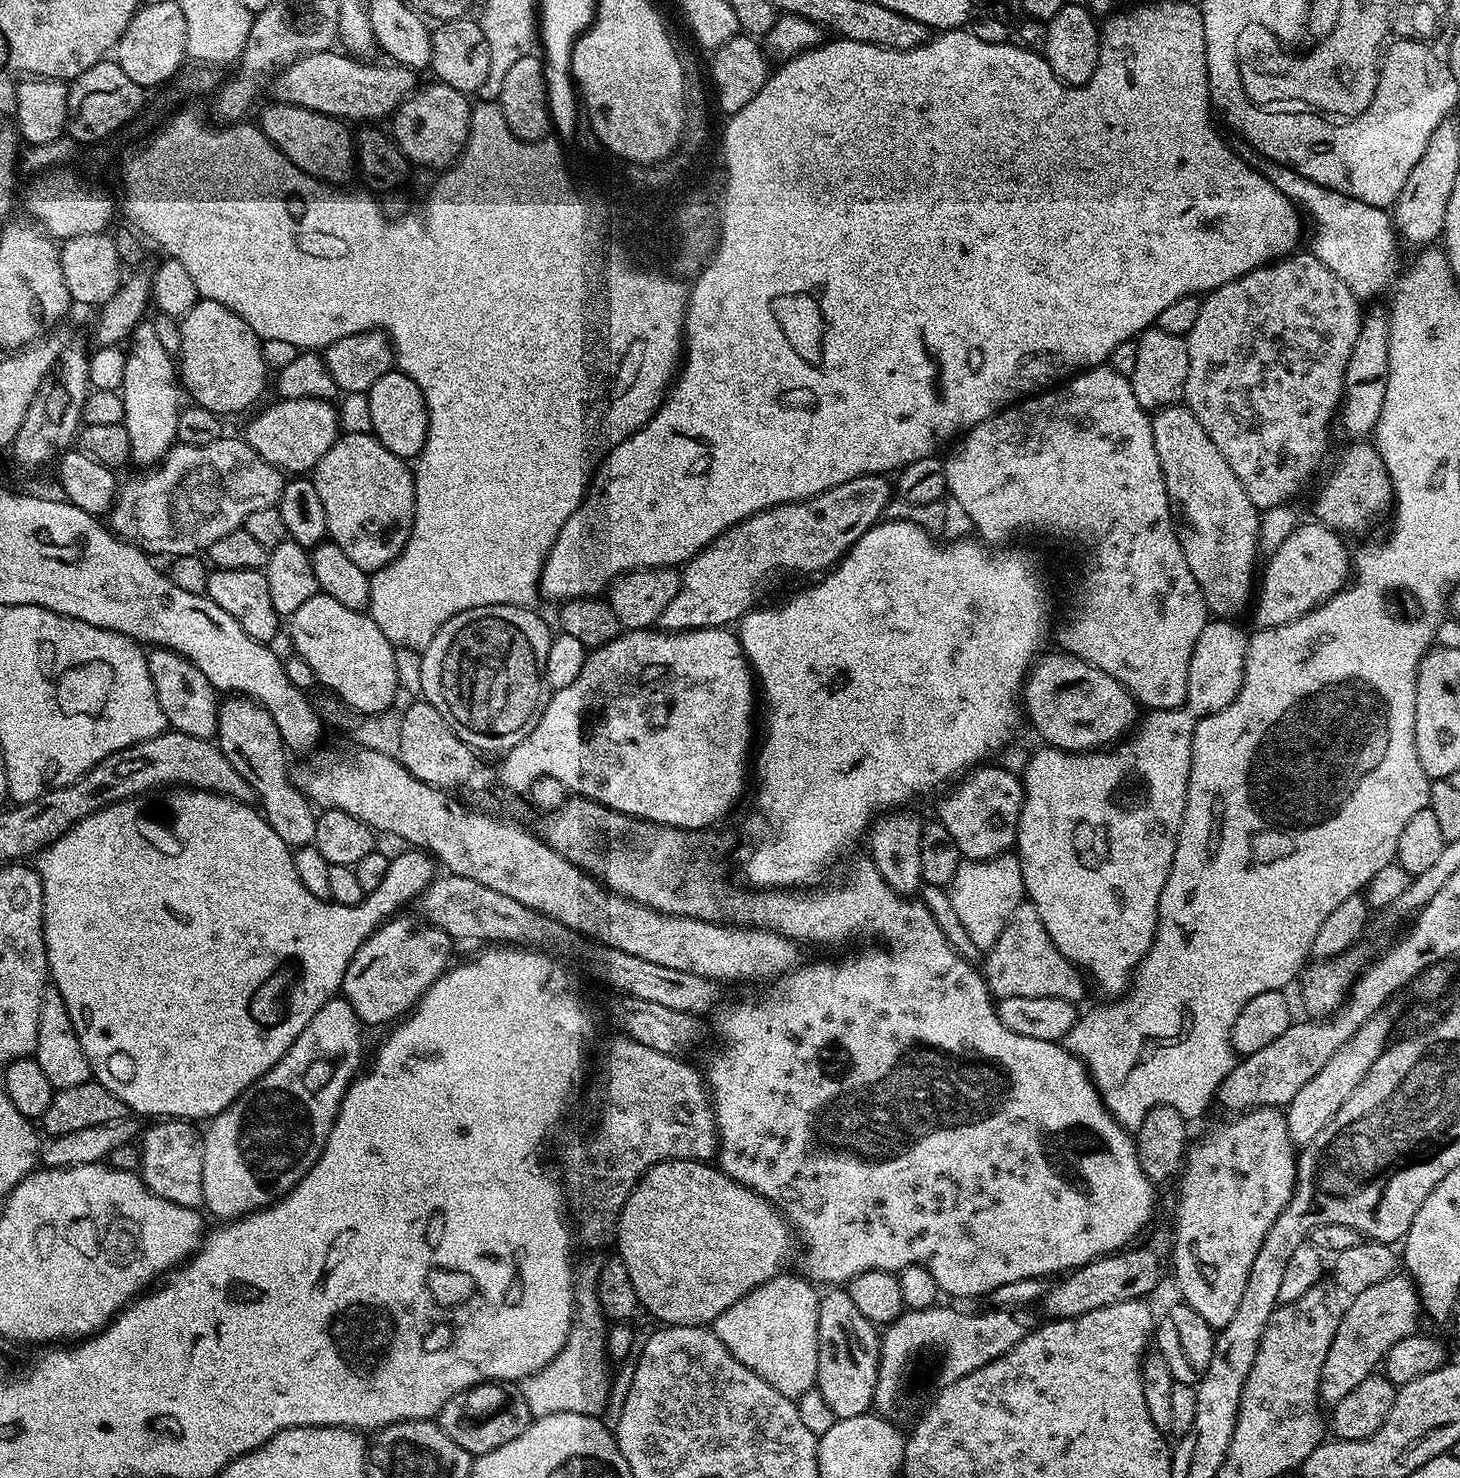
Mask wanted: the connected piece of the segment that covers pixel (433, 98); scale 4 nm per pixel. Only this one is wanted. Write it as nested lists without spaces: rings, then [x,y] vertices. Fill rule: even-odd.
[[[439,82],[417,87],[406,97],[391,117],[391,135],[413,165],[444,170],[456,163],[465,144],[468,143],[468,127],[472,104],[463,92]]]

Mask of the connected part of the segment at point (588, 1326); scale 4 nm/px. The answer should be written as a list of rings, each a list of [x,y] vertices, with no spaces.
[[[588,1254],[584,1265],[579,1265],[574,1280],[576,1290],[576,1315],[572,1318],[572,1329],[555,1358],[542,1370],[519,1381],[518,1387],[526,1406],[530,1406],[533,1417],[546,1414],[586,1414],[599,1417],[608,1404],[608,1367],[606,1359],[606,1317],[596,1300],[596,1279],[605,1257]]]

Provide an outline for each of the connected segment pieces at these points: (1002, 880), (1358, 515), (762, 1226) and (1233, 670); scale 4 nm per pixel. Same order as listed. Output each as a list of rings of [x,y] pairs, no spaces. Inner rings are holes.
[[[1015,854],[996,856],[992,860],[964,860],[958,866],[951,884],[947,885],[948,900],[962,931],[976,948],[987,950],[998,942],[1002,930],[1010,922],[1014,910],[1025,903],[1020,857]]]
[[[1352,442],[1332,468],[1328,481],[1316,496],[1316,516],[1319,523],[1339,534],[1368,532],[1394,508],[1392,483],[1375,443]]]
[[[667,1160],[661,1164],[655,1164],[632,1187],[632,1192],[620,1208],[620,1221],[616,1223],[614,1248],[616,1244],[615,1251],[622,1258],[622,1262],[626,1262],[626,1270],[630,1273],[630,1282],[634,1282],[636,1299],[643,1311],[645,1308],[654,1319],[660,1320],[656,1322],[664,1326],[677,1324],[678,1326],[698,1328],[715,1325],[716,1319],[726,1310],[730,1310],[730,1306],[734,1306],[734,1302],[738,1302],[746,1294],[750,1294],[750,1290],[754,1290],[759,1284],[765,1284],[770,1278],[781,1275],[780,1263],[787,1258],[788,1251],[792,1248],[792,1236],[794,1240],[793,1229],[779,1208],[774,1207],[758,1193],[742,1187],[734,1178],[727,1176],[719,1166],[713,1166],[703,1160]]]
[[[1210,620],[1195,642],[1187,674],[1185,707],[1193,716],[1209,716],[1225,709],[1236,700],[1244,681],[1245,659],[1248,657],[1247,635],[1228,620]]]

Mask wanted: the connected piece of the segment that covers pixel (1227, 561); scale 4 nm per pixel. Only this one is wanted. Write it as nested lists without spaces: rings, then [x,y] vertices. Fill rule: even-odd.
[[[1183,403],[1171,404],[1169,408],[1161,408],[1152,416],[1152,433],[1154,434],[1154,450],[1158,450],[1158,462],[1162,466],[1162,474],[1166,482],[1166,490],[1168,491],[1168,501],[1173,506],[1175,515],[1178,517],[1176,524],[1176,536],[1180,540],[1182,546],[1182,554],[1186,554],[1186,566],[1190,566],[1190,574],[1194,574],[1194,582],[1198,582],[1198,586],[1204,595],[1204,603],[1208,605],[1208,611],[1216,618],[1236,618],[1240,611],[1248,604],[1248,599],[1253,599],[1254,586],[1252,590],[1252,575],[1256,572],[1256,552],[1261,551],[1260,541],[1260,517],[1261,509],[1254,506],[1254,502],[1250,502],[1250,497],[1246,495],[1246,490],[1242,490],[1242,482],[1238,482],[1238,478],[1234,478],[1234,470],[1230,470],[1230,462],[1226,462],[1226,458],[1218,450],[1218,446],[1214,446],[1214,442],[1210,442],[1210,434],[1206,434],[1206,430],[1202,430],[1202,422],[1198,422],[1198,418],[1194,418],[1194,414]]]

